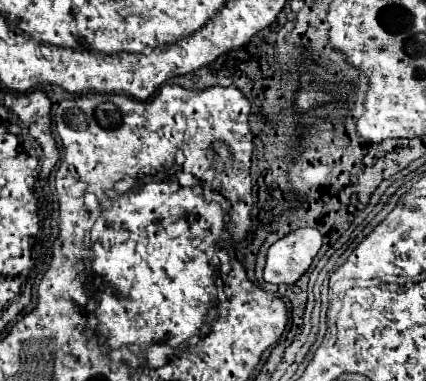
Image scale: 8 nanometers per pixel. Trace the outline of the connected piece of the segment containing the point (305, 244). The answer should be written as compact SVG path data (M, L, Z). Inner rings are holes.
M298 228L268 250L264 280L272 284L294 284L312 264L322 246L322 234L316 228Z

